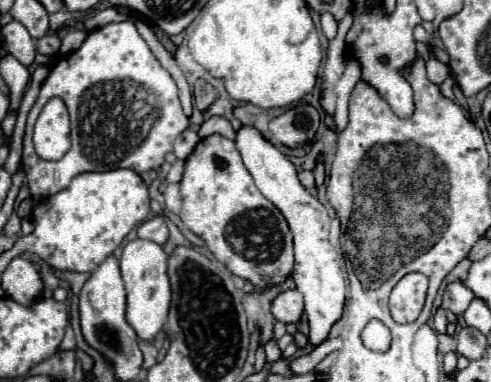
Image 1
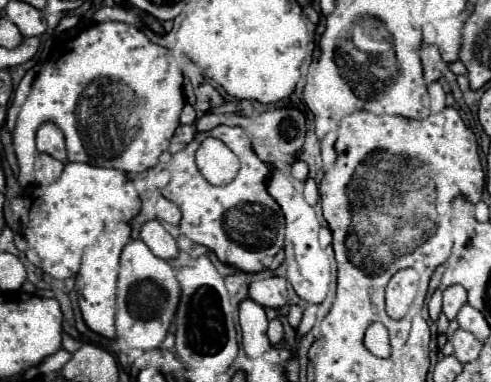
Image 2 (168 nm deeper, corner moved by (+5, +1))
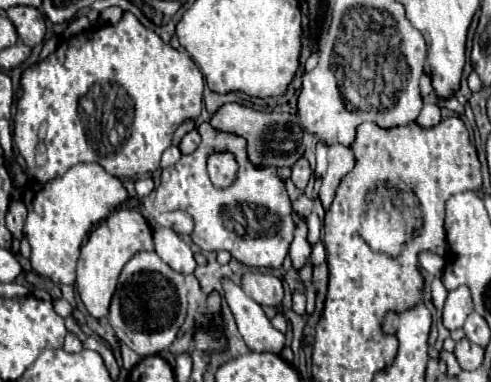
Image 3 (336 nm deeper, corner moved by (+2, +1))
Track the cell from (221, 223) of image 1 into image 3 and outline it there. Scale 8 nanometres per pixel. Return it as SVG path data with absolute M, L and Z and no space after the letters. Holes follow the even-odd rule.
M200 123L198 133L202 137L200 147L192 155L162 171L162 181L156 189L156 207L160 211L188 211L194 217L192 241L202 251L228 251L234 259L248 267L280 269L294 239L292 203L284 189L284 183L274 175L274 169L256 169L246 157L246 141L242 137L222 133ZM212 151L230 151L236 157L238 171L236 181L226 189L216 189L206 175L206 157Z

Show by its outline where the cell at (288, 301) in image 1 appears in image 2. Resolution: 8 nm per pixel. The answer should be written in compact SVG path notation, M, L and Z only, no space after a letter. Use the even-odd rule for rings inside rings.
M271 277L271 279L261 279L251 283L249 297L259 303L261 307L269 307L279 311L281 307L287 305L287 281L283 277Z

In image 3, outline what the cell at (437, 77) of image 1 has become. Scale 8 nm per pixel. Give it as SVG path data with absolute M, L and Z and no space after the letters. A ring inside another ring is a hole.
M424 105L416 123L422 127L422 129L430 129L430 127L436 127L440 123L440 107L438 105Z

